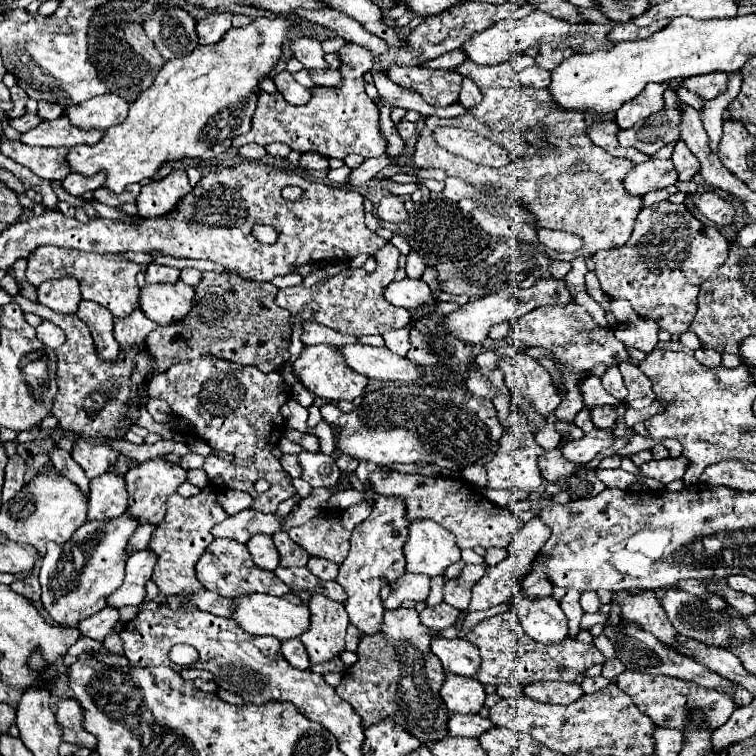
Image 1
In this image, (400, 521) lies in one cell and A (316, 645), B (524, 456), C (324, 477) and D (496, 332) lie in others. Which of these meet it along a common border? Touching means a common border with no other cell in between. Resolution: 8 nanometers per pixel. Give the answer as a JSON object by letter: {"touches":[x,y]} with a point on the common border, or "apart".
{"A":{"touches":[346,612]},"B":"apart","C":"apart","D":"apart"}

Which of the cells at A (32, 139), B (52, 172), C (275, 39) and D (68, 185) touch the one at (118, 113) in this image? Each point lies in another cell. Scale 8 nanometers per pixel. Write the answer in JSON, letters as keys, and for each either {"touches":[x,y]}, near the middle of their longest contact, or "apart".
{"A":{"touches":[77,126]},"B":"apart","C":{"touches":[120,122]},"D":"apart"}

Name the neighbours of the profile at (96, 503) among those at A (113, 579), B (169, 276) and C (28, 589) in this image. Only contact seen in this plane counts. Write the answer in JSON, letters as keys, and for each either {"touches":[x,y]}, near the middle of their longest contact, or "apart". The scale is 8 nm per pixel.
{"A":{"touches":[106,519]},"B":"apart","C":"apart"}

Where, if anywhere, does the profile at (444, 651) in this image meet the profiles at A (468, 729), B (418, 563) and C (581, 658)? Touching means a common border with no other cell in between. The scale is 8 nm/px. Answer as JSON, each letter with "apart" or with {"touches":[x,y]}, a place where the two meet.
{"A":"apart","B":"apart","C":{"touches":[478,653]}}

